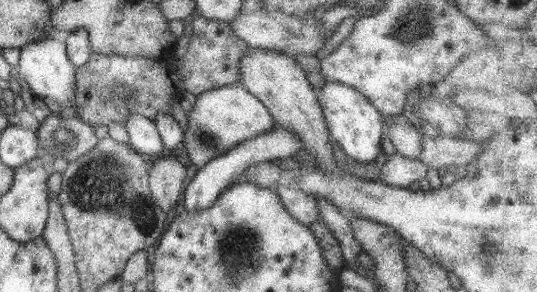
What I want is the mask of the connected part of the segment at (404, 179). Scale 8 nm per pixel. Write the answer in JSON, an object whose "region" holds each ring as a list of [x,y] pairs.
{"region":[[[394,154],[383,163],[377,181],[388,186],[407,188],[410,183],[424,177],[427,177],[426,166],[420,160]]]}

